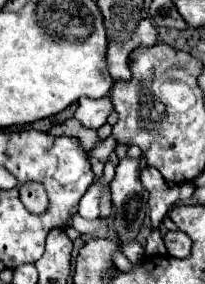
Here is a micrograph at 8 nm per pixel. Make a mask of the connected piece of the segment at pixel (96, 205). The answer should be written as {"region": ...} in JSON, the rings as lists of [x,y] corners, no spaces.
{"region":[[[94,182],[94,184],[90,186],[90,190],[82,196],[82,200],[80,200],[80,204],[78,204],[78,214],[80,214],[82,218],[94,220],[94,218],[100,216],[100,198],[102,198],[104,190],[106,190],[106,184]]]}

